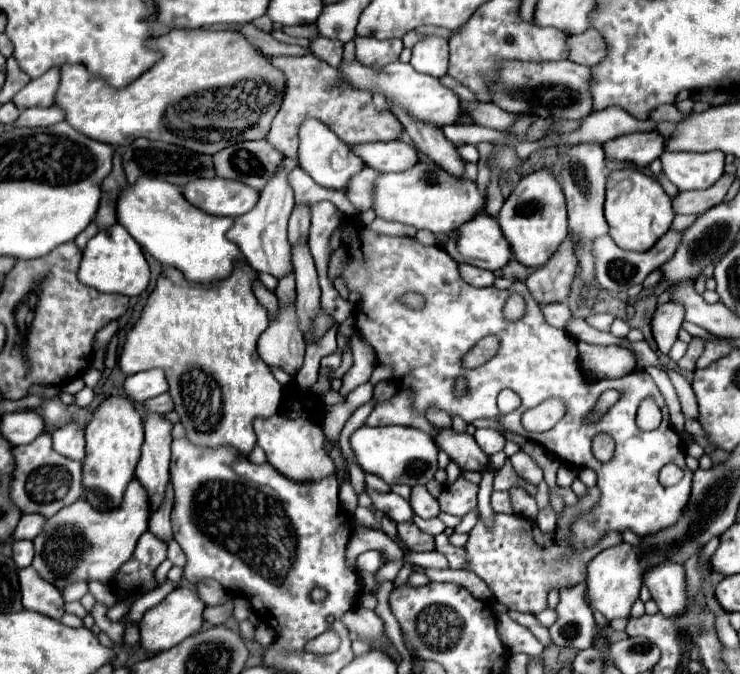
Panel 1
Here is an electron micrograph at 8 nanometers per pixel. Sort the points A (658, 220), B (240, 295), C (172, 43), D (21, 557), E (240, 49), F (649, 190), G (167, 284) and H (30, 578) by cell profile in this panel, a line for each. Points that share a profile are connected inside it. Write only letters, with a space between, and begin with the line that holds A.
A F
B G
C E
D
H

